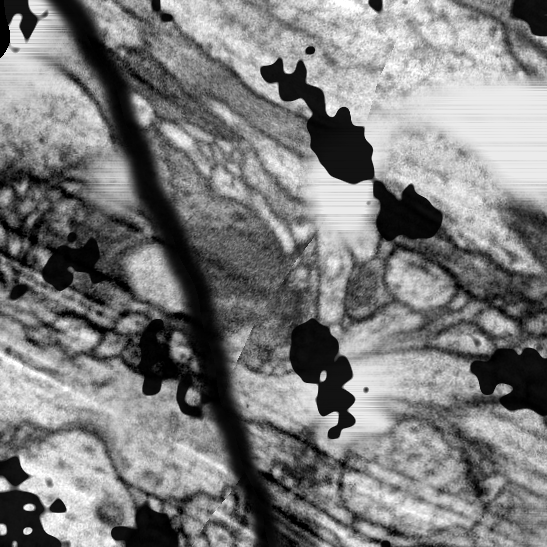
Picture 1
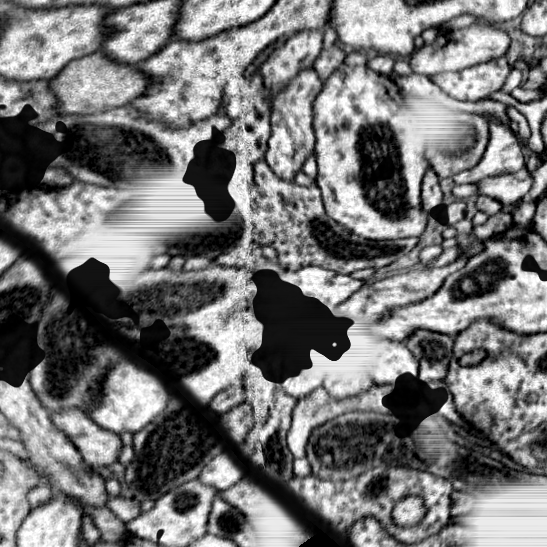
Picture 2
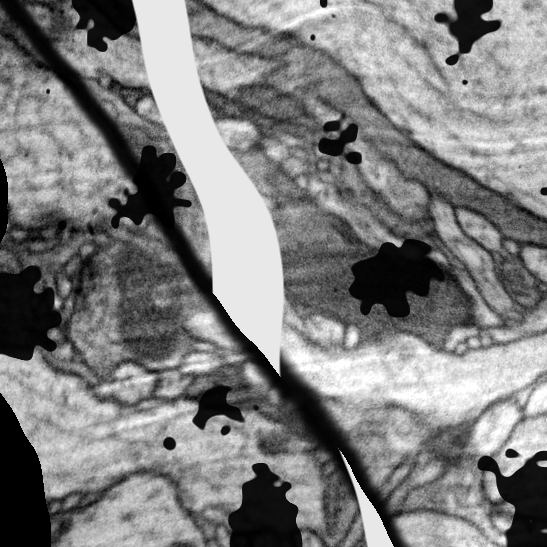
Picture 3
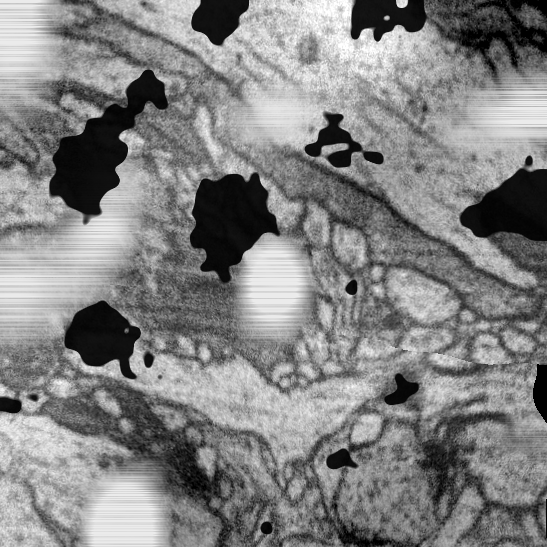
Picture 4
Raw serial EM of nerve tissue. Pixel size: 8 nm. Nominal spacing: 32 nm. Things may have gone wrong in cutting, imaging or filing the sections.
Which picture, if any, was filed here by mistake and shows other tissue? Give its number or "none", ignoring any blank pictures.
2

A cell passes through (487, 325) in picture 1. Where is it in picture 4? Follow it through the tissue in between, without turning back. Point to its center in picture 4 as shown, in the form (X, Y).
(516, 343)

